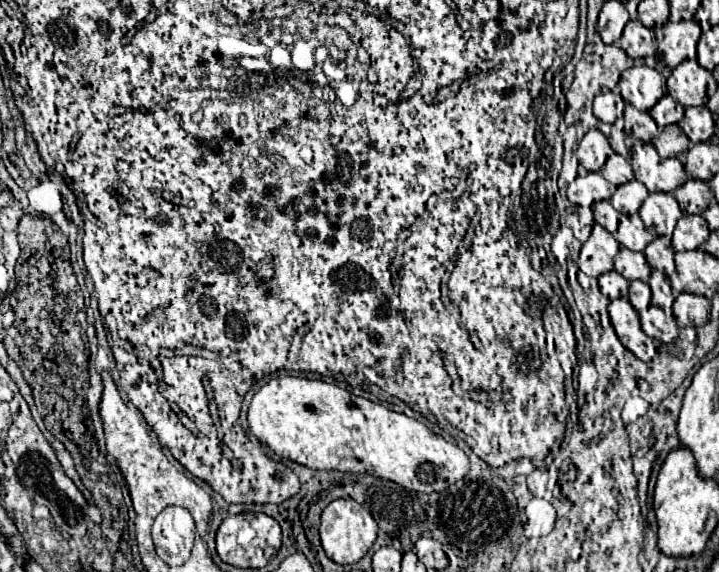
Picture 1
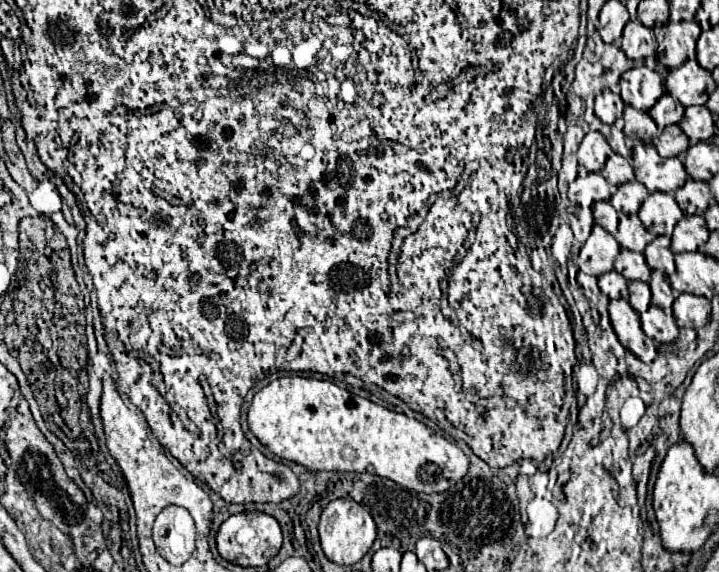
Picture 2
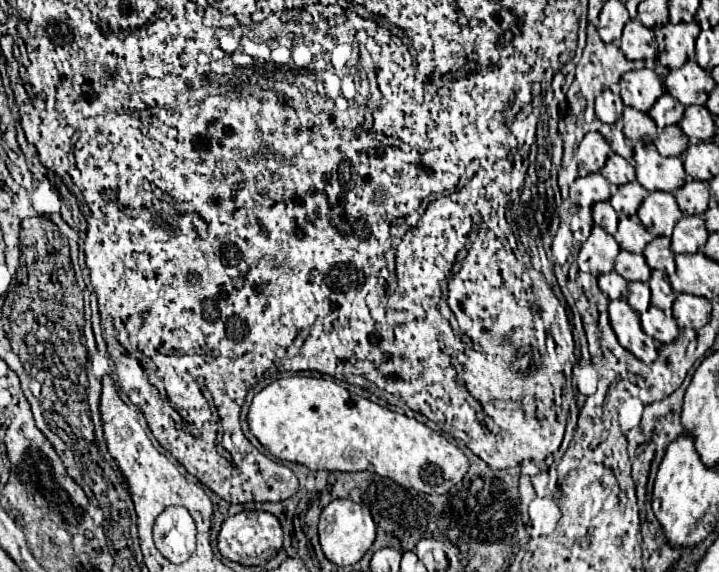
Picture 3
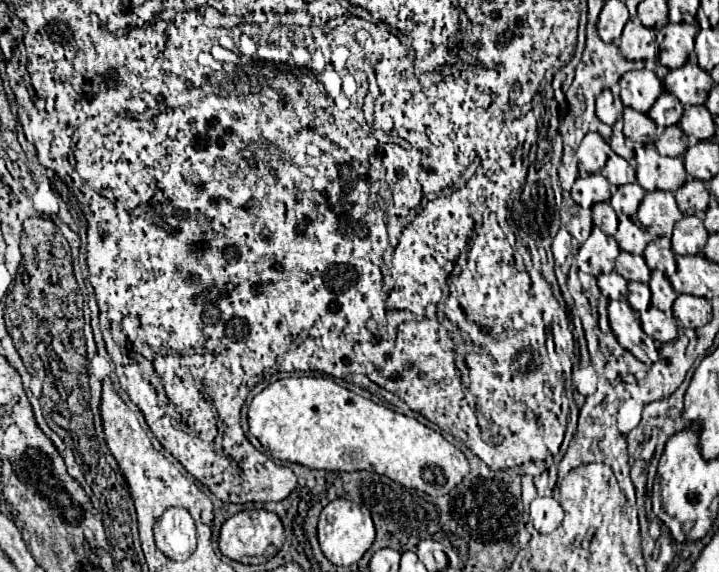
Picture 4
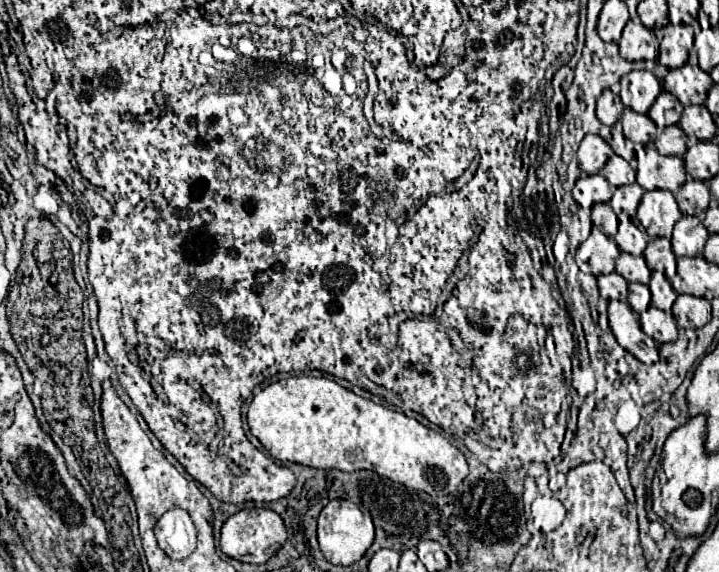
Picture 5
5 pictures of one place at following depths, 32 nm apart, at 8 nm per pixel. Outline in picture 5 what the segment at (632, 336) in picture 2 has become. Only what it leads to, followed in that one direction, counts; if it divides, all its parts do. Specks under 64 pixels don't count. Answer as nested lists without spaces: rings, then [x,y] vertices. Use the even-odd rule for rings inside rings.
[[[612,300],[608,304],[608,320],[612,334],[624,350],[628,350],[644,364],[654,364],[658,360],[656,342],[640,330],[640,322],[628,302]]]

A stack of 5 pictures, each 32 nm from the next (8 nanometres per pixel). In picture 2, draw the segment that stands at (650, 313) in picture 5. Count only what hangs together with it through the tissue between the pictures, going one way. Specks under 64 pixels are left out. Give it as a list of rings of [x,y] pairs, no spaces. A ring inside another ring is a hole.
[[[651,305],[640,313],[644,333],[661,344],[673,342],[679,335],[679,328],[673,318],[668,317],[661,308]]]

